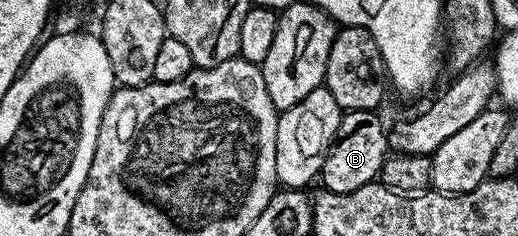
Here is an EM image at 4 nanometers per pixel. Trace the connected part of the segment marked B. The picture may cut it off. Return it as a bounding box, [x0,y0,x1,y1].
[319,111,390,194]

